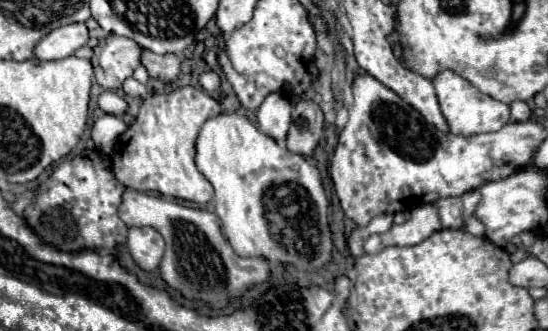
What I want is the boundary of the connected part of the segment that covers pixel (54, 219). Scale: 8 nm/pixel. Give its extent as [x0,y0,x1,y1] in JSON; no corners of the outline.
[23,149,127,252]

